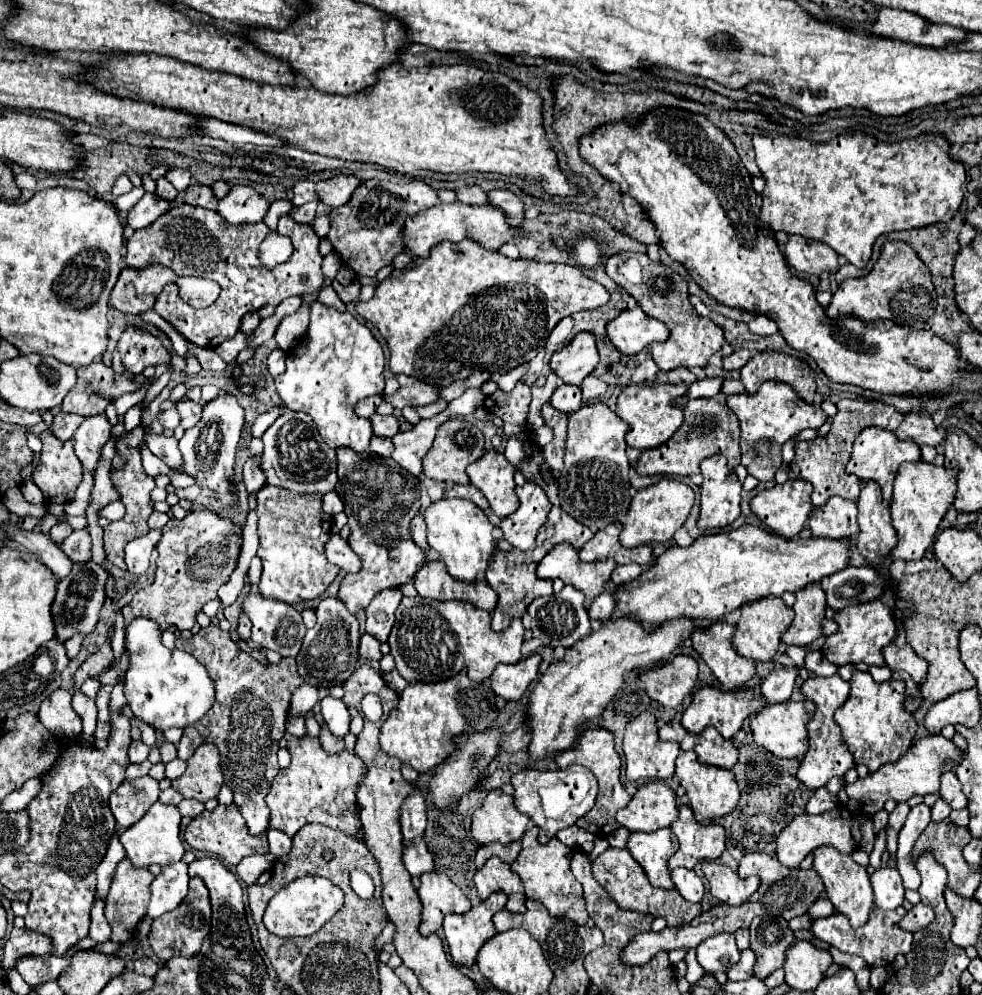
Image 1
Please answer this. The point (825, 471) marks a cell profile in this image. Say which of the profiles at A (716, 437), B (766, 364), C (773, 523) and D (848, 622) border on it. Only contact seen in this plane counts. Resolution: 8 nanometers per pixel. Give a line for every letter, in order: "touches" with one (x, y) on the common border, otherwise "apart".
A: apart
B: apart
C: touches (812, 488)
D: apart

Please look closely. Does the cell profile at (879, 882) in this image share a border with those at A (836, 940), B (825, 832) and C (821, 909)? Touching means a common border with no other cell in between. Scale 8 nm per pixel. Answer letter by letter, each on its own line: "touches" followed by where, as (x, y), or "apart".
A: touches (887, 909)
B: apart
C: apart

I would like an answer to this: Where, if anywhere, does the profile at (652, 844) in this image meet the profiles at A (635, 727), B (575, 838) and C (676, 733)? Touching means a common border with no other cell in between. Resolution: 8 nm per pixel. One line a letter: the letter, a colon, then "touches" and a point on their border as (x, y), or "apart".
A: apart
B: apart
C: apart

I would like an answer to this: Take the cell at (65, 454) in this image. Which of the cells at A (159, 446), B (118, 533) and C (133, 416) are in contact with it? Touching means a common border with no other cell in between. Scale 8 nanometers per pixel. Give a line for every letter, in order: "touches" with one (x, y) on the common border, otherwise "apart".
A: apart
B: apart
C: apart

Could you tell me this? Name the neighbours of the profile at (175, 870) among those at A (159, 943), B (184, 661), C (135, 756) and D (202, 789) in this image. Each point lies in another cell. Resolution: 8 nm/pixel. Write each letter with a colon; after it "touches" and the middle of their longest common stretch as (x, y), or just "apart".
A: touches (178, 904)
B: apart
C: apart
D: apart

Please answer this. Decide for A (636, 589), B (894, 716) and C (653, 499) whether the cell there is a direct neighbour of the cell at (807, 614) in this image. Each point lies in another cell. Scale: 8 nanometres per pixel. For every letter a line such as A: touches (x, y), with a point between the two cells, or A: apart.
A: touches (806, 585)
B: apart
C: apart

